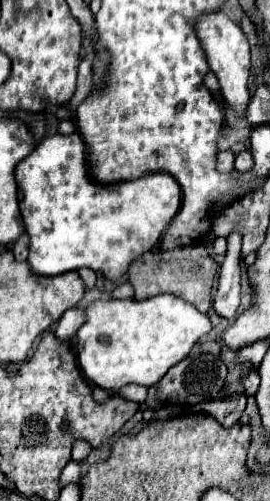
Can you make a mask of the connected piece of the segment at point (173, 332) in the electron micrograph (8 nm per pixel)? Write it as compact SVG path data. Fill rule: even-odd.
M159 295L147 301L119 301L119 299L109 299L109 301L93 301L85 307L85 323L77 329L75 333L75 351L77 351L77 361L85 373L85 377L107 391L119 391L125 385L143 385L151 387L159 383L159 379L179 361L183 361L197 339L205 333L211 331L211 321L205 313L197 311L191 303L185 303L179 297L173 295Z

